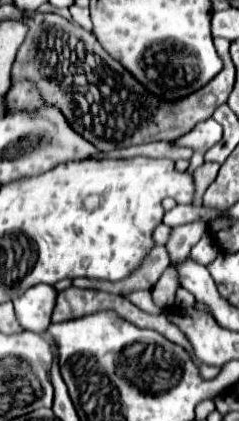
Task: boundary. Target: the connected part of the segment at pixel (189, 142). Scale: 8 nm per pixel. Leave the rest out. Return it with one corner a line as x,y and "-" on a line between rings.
208,118
206,122
200,122
196,128
176,140
176,146
184,146
194,152
187,169
188,174
192,175
192,172
204,163
204,152
210,150
214,144
218,144
220,138
222,126
214,118

